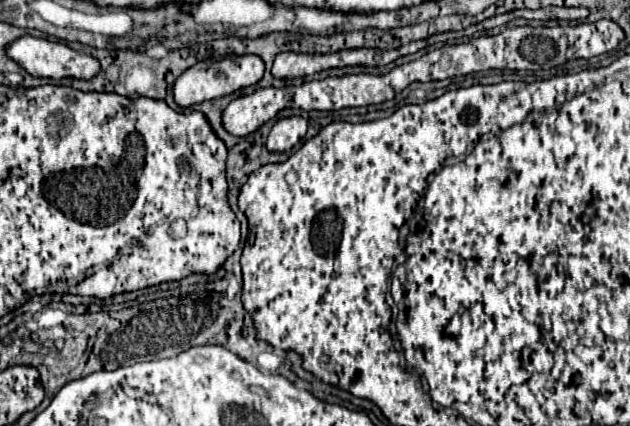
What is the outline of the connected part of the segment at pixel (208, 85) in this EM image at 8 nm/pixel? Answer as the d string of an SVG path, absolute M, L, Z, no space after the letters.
M242 55L242 57L226 57L220 61L202 61L194 67L186 69L174 83L174 99L180 107L192 107L210 99L218 99L230 95L242 87L256 85L264 75L264 61L258 55Z

